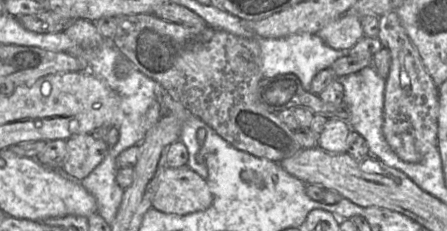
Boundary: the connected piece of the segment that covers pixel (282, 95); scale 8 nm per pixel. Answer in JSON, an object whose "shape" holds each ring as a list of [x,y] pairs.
{"shape":[[[292,73],[263,77],[258,84],[257,98],[271,112],[302,107],[310,109],[314,114],[340,119],[349,124],[350,109],[345,99],[338,104],[325,103],[319,95],[306,91],[298,77]]]}

